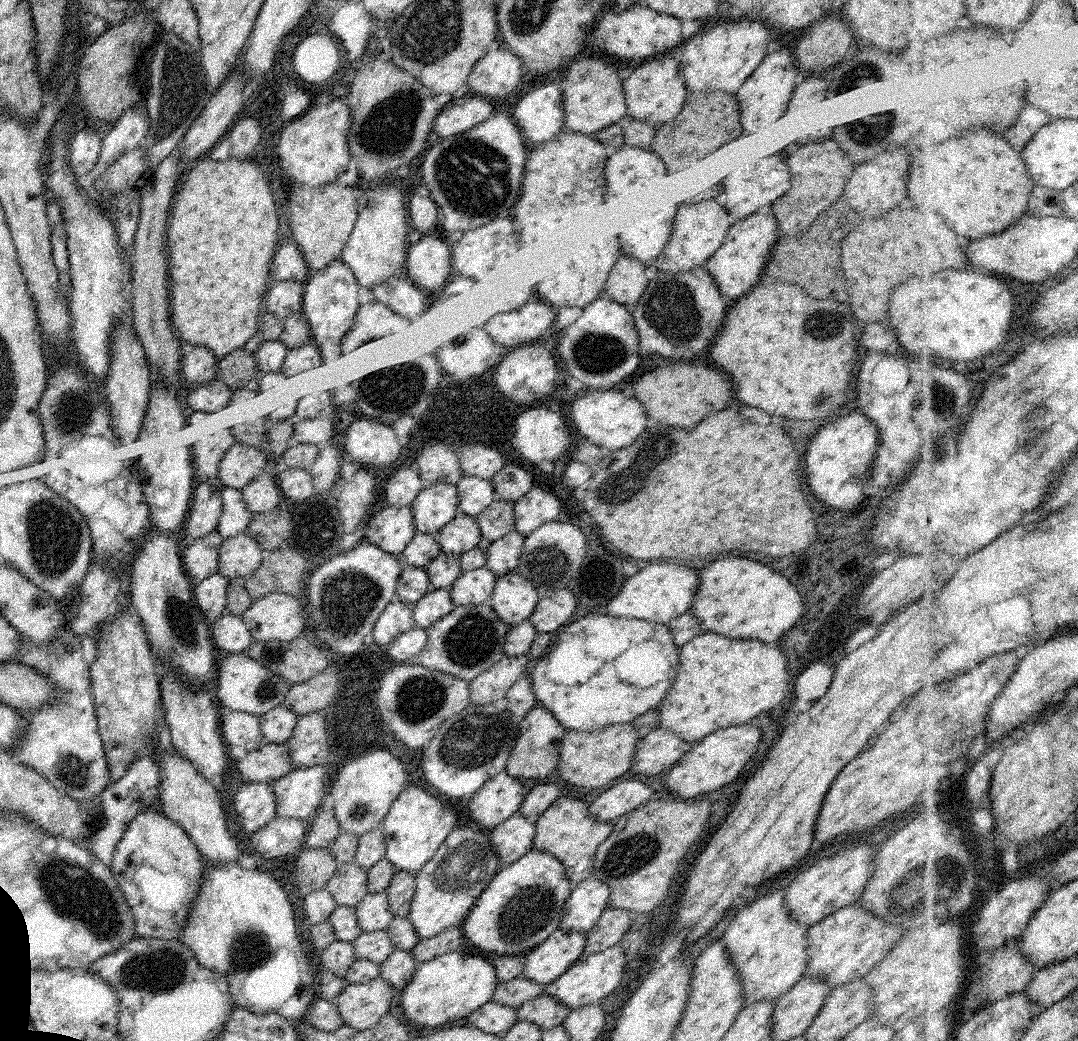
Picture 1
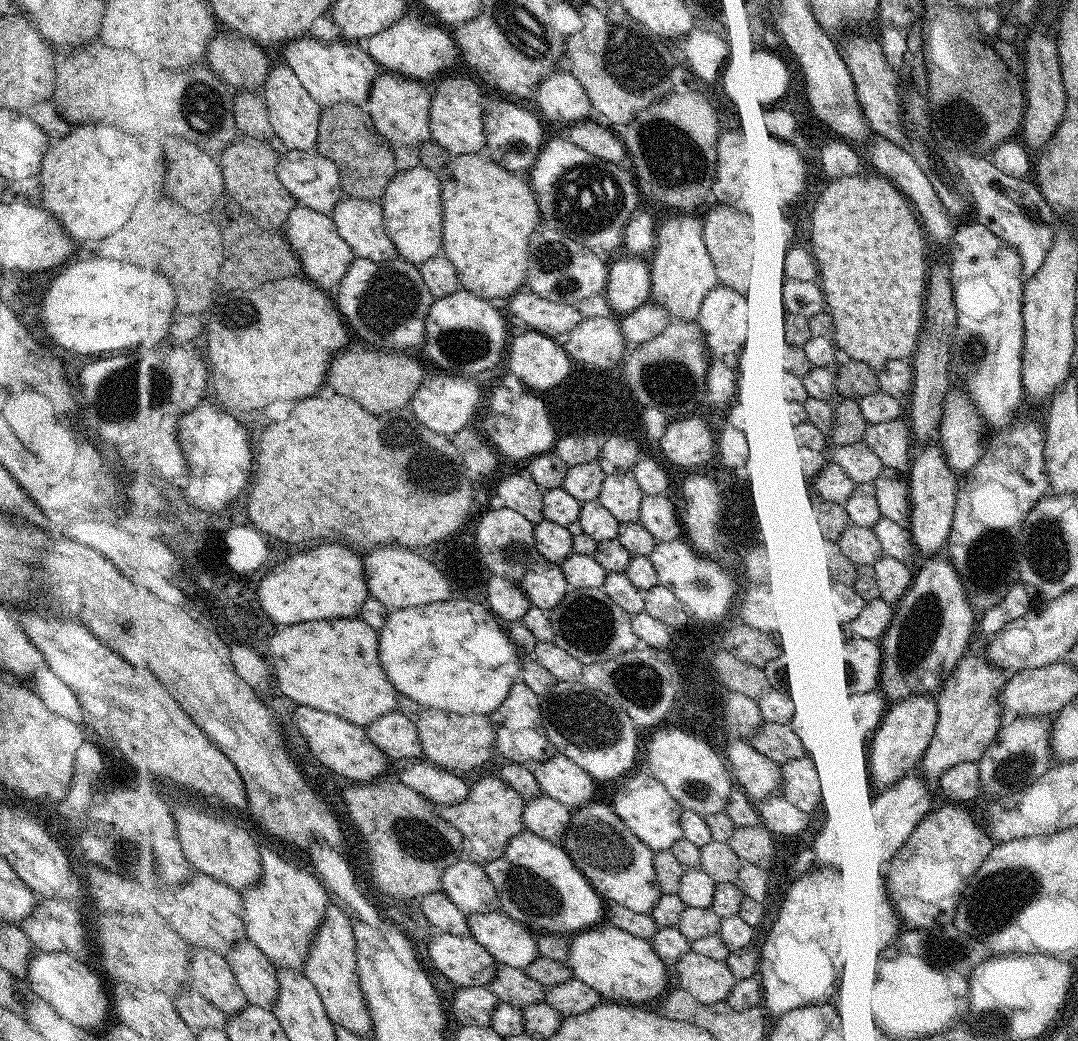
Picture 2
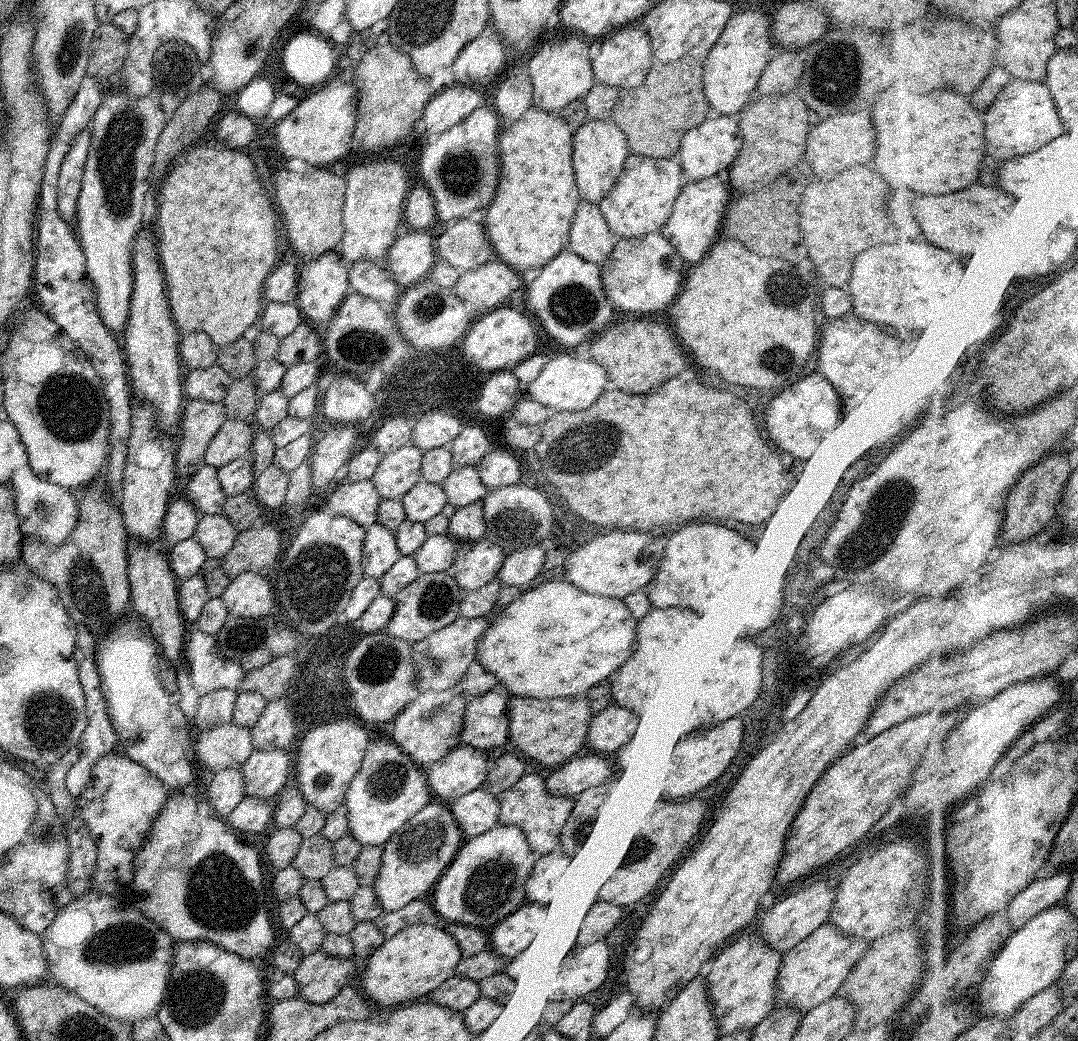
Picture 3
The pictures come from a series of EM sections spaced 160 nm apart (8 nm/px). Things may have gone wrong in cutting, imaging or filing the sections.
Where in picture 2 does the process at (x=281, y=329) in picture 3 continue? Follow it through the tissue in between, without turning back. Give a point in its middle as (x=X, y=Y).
(x=803, y=299)

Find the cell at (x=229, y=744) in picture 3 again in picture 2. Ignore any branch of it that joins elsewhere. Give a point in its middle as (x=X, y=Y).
(x=774, y=741)

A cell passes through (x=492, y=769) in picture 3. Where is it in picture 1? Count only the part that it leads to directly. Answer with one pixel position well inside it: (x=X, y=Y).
(x=538, y=799)

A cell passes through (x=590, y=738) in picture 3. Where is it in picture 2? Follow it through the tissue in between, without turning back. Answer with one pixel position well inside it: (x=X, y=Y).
(x=397, y=738)

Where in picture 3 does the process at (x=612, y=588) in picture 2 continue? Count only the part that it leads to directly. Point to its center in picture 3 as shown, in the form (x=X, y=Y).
(x=404, y=572)

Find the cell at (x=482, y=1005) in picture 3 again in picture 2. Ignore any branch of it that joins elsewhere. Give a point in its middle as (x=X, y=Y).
(x=542, y=1021)

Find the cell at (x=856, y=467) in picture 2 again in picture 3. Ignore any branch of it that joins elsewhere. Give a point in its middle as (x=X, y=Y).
(x=234, y=439)

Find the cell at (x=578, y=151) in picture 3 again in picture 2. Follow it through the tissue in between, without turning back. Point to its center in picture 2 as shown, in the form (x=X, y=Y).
(x=411, y=209)

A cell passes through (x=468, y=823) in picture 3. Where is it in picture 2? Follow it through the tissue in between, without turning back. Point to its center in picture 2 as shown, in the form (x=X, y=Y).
(x=543, y=817)

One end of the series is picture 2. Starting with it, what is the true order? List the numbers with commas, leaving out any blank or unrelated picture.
2, 1, 3

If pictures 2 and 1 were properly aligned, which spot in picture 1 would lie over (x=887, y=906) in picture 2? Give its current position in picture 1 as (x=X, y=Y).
(x=213, y=927)

